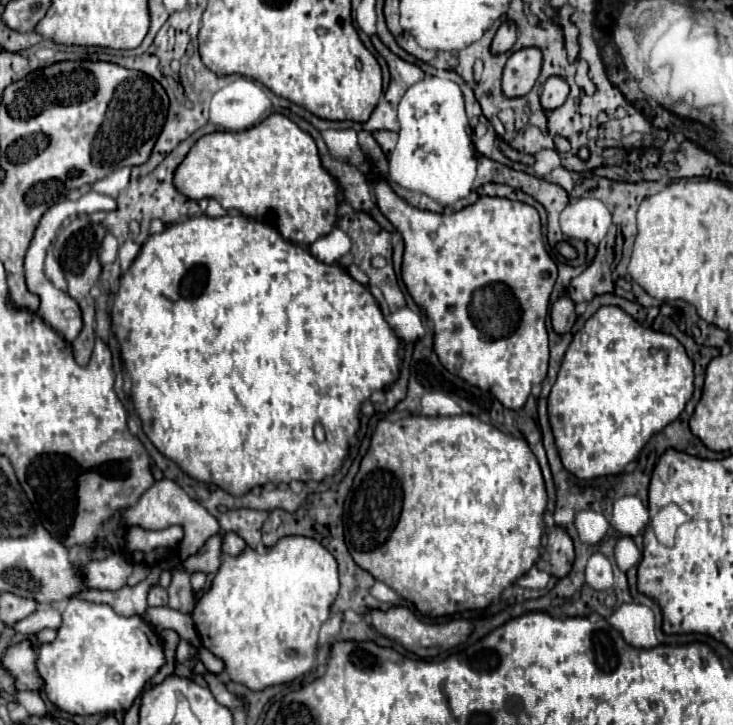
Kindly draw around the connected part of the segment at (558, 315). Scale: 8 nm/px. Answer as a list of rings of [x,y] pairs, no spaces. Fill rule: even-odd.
[[[561,296],[551,306],[551,324],[553,324],[553,330],[557,334],[565,334],[567,330],[573,328],[575,320],[577,320],[575,302],[571,302],[571,298],[567,298],[567,296]]]

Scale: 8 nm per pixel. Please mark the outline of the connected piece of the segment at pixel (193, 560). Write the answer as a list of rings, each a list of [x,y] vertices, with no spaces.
[[[223,532],[213,534],[213,536],[205,542],[203,550],[199,550],[199,554],[195,554],[195,556],[183,560],[185,568],[187,568],[189,572],[197,572],[197,570],[201,570],[201,572],[205,572],[205,574],[217,572],[219,566],[221,566],[221,556],[223,556],[221,544],[223,544]]]

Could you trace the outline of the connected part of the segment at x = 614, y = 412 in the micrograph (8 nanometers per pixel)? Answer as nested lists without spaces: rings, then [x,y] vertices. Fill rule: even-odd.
[[[601,306],[585,322],[585,326],[579,332],[575,332],[575,336],[573,336],[573,340],[571,340],[567,352],[565,352],[565,358],[561,362],[561,370],[559,370],[559,376],[555,380],[555,386],[551,388],[551,394],[549,394],[549,422],[551,422],[551,428],[553,428],[555,444],[557,444],[563,466],[569,472],[573,472],[577,478],[597,478],[597,476],[621,474],[625,470],[625,466],[639,456],[639,452],[643,450],[643,446],[649,442],[651,436],[655,436],[667,424],[671,424],[673,420],[679,418],[679,414],[683,412],[683,408],[691,400],[691,396],[693,396],[693,362],[685,354],[685,348],[671,334],[655,332],[651,328],[641,326],[627,312],[623,312],[619,306]]]

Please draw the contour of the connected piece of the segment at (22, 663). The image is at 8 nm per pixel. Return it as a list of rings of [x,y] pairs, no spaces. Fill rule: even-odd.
[[[19,642],[7,650],[3,656],[3,666],[9,674],[15,676],[17,690],[37,690],[43,680],[35,670],[37,652],[31,648],[29,642]]]

